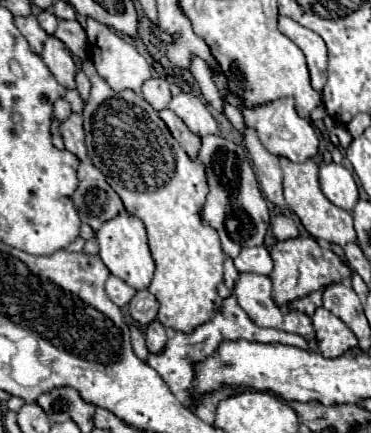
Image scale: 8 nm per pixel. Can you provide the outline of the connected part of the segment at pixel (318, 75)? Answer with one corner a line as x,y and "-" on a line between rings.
279,16
279,30
303,50
311,72
311,84
315,90
321,90
327,82
327,48
323,38
287,16

